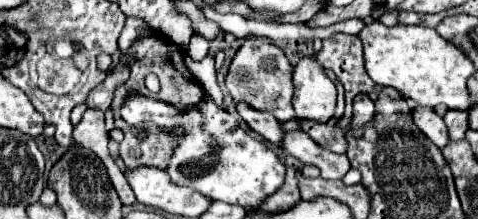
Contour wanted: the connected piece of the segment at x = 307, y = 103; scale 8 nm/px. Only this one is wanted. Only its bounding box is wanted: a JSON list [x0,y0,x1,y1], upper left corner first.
[293,58,337,122]

